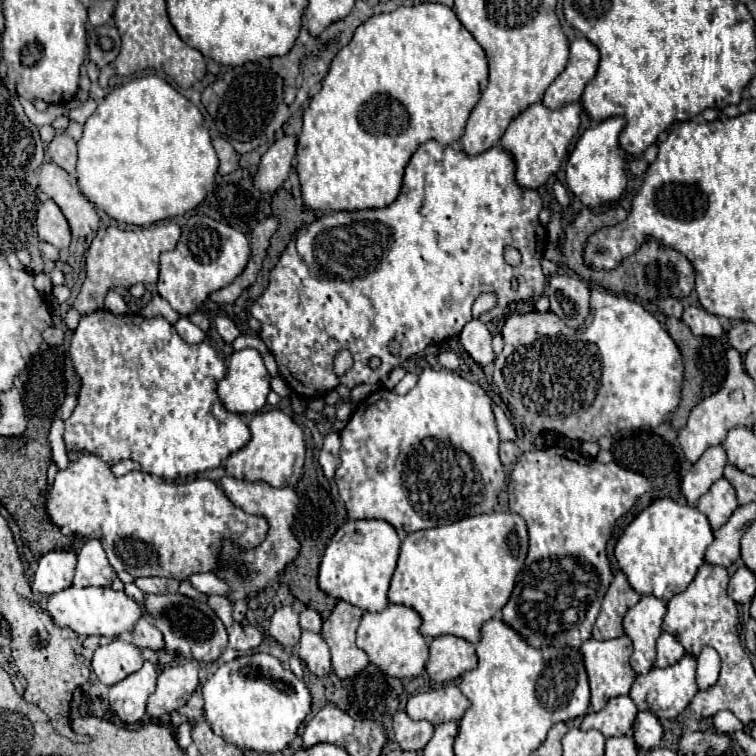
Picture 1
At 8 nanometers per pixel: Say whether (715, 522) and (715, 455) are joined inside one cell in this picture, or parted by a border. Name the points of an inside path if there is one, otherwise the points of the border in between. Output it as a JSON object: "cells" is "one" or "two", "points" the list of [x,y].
{"cells":"two","points":[[696,505],[698,500],[712,487],[712,484],[723,477]]}

